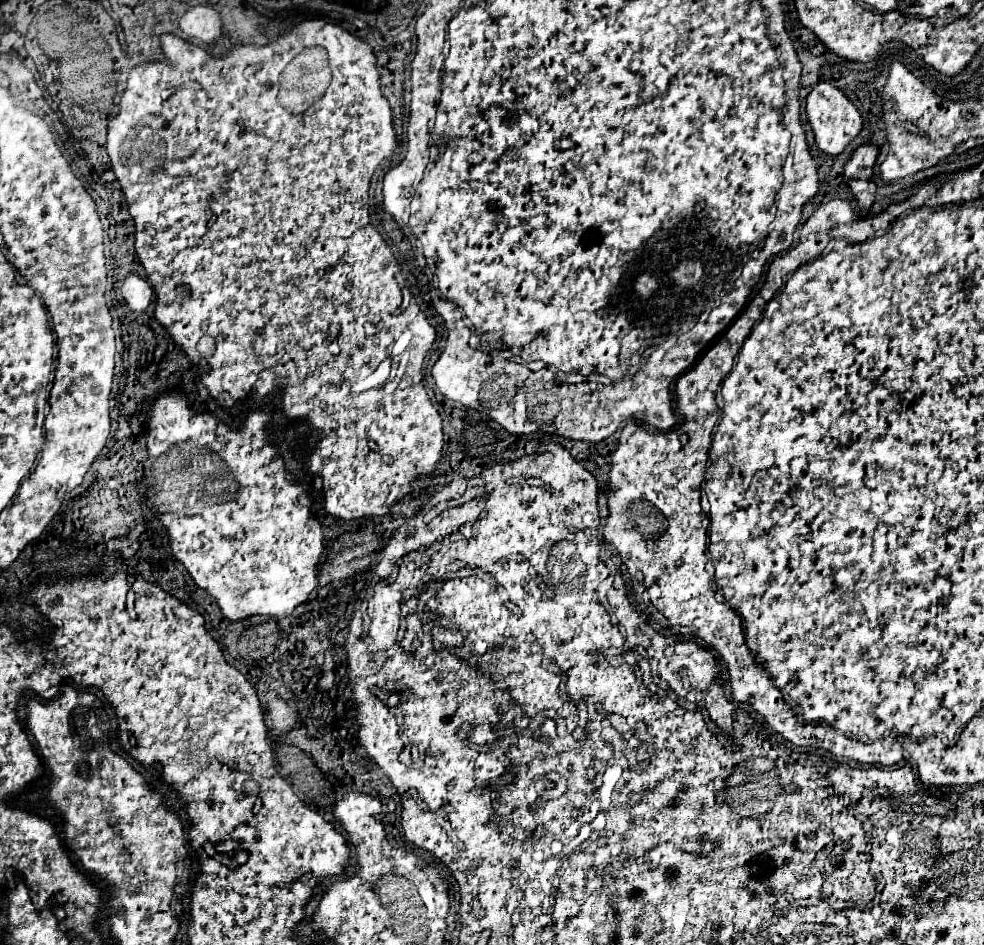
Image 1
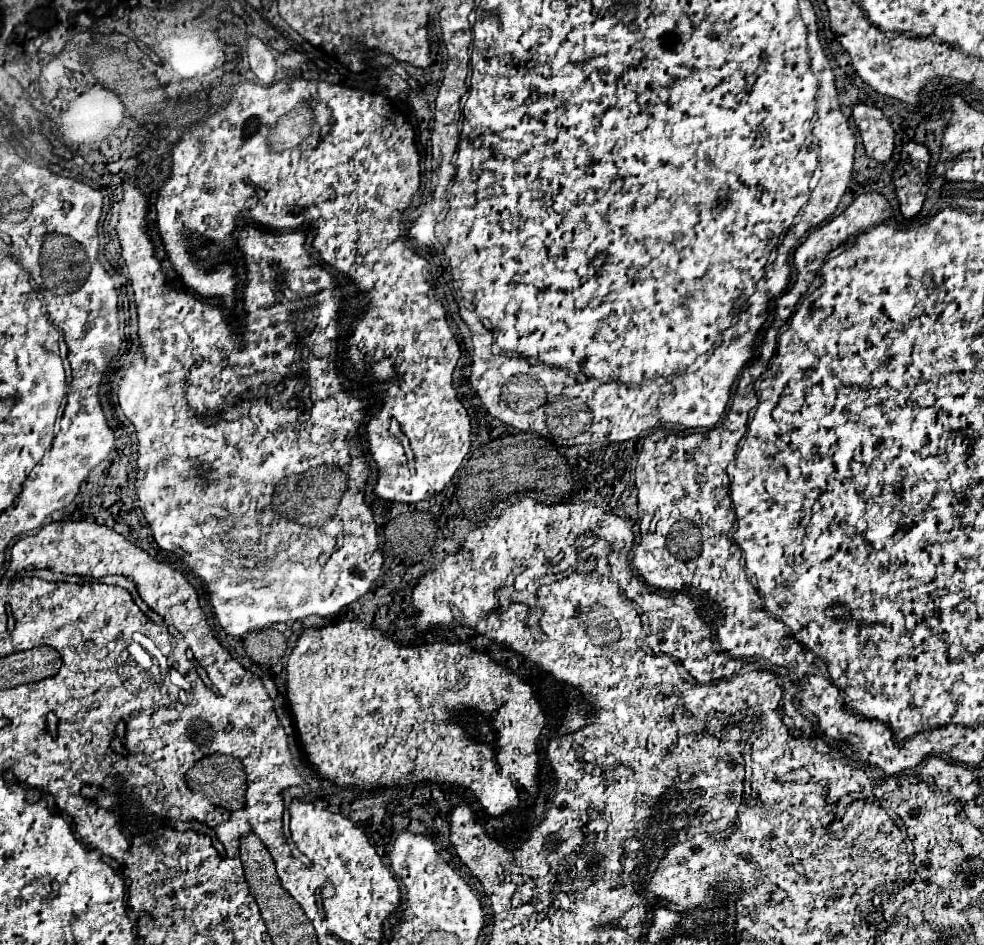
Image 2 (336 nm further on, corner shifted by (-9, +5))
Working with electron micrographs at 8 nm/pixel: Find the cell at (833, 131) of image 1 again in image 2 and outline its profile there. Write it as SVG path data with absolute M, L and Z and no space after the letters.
M863 103L853 107L853 117L857 125L865 121L865 127L859 133L867 155L879 163L887 163L895 149L895 131L891 127L891 121L883 115L881 109Z

